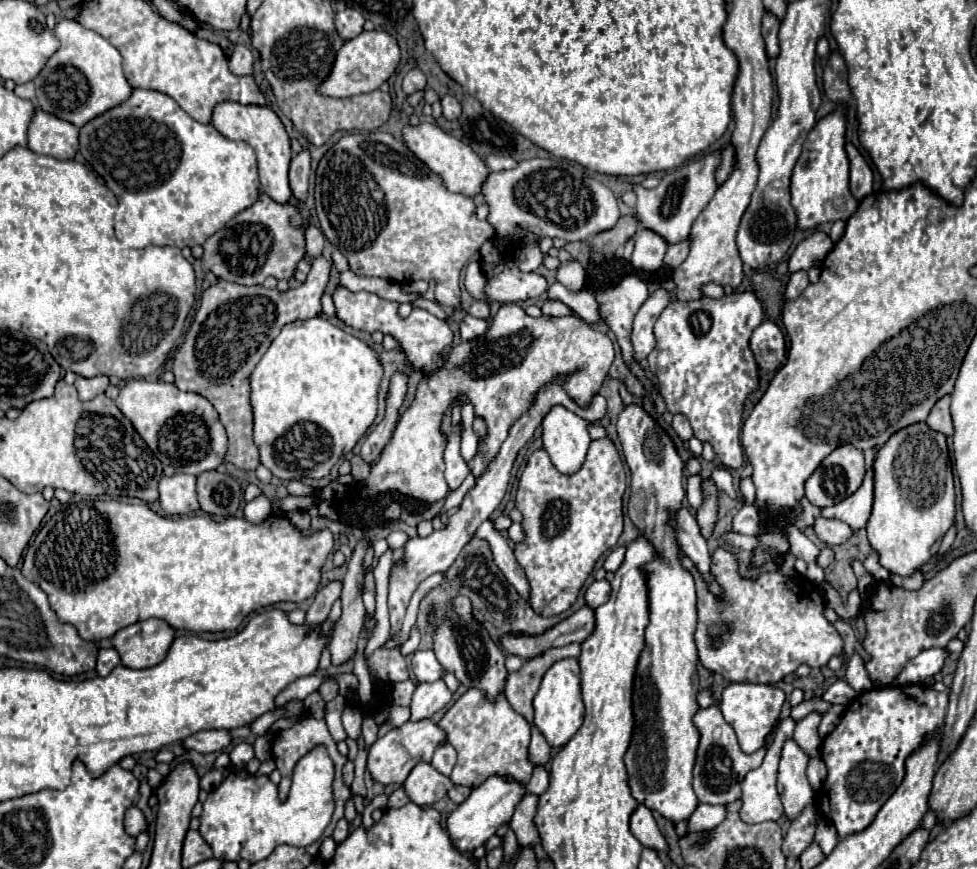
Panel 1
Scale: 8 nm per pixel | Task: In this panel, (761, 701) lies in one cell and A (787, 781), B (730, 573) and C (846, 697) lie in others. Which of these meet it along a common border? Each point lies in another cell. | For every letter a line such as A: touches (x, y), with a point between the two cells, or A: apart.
A: apart
B: touches (753, 682)
C: apart

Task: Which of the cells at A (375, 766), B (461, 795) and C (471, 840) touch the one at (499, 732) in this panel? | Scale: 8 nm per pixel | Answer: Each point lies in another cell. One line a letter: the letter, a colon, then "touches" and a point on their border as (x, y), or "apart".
A: touches (442, 731)
B: touches (462, 785)
C: touches (500, 774)

